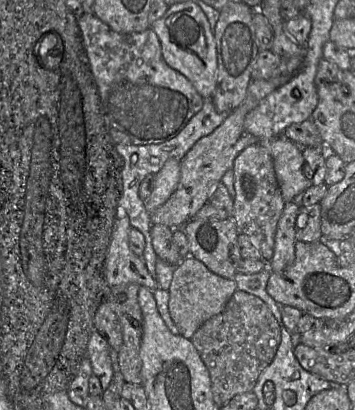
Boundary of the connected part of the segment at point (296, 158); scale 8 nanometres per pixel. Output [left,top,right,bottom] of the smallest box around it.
[267,135,312,202]

